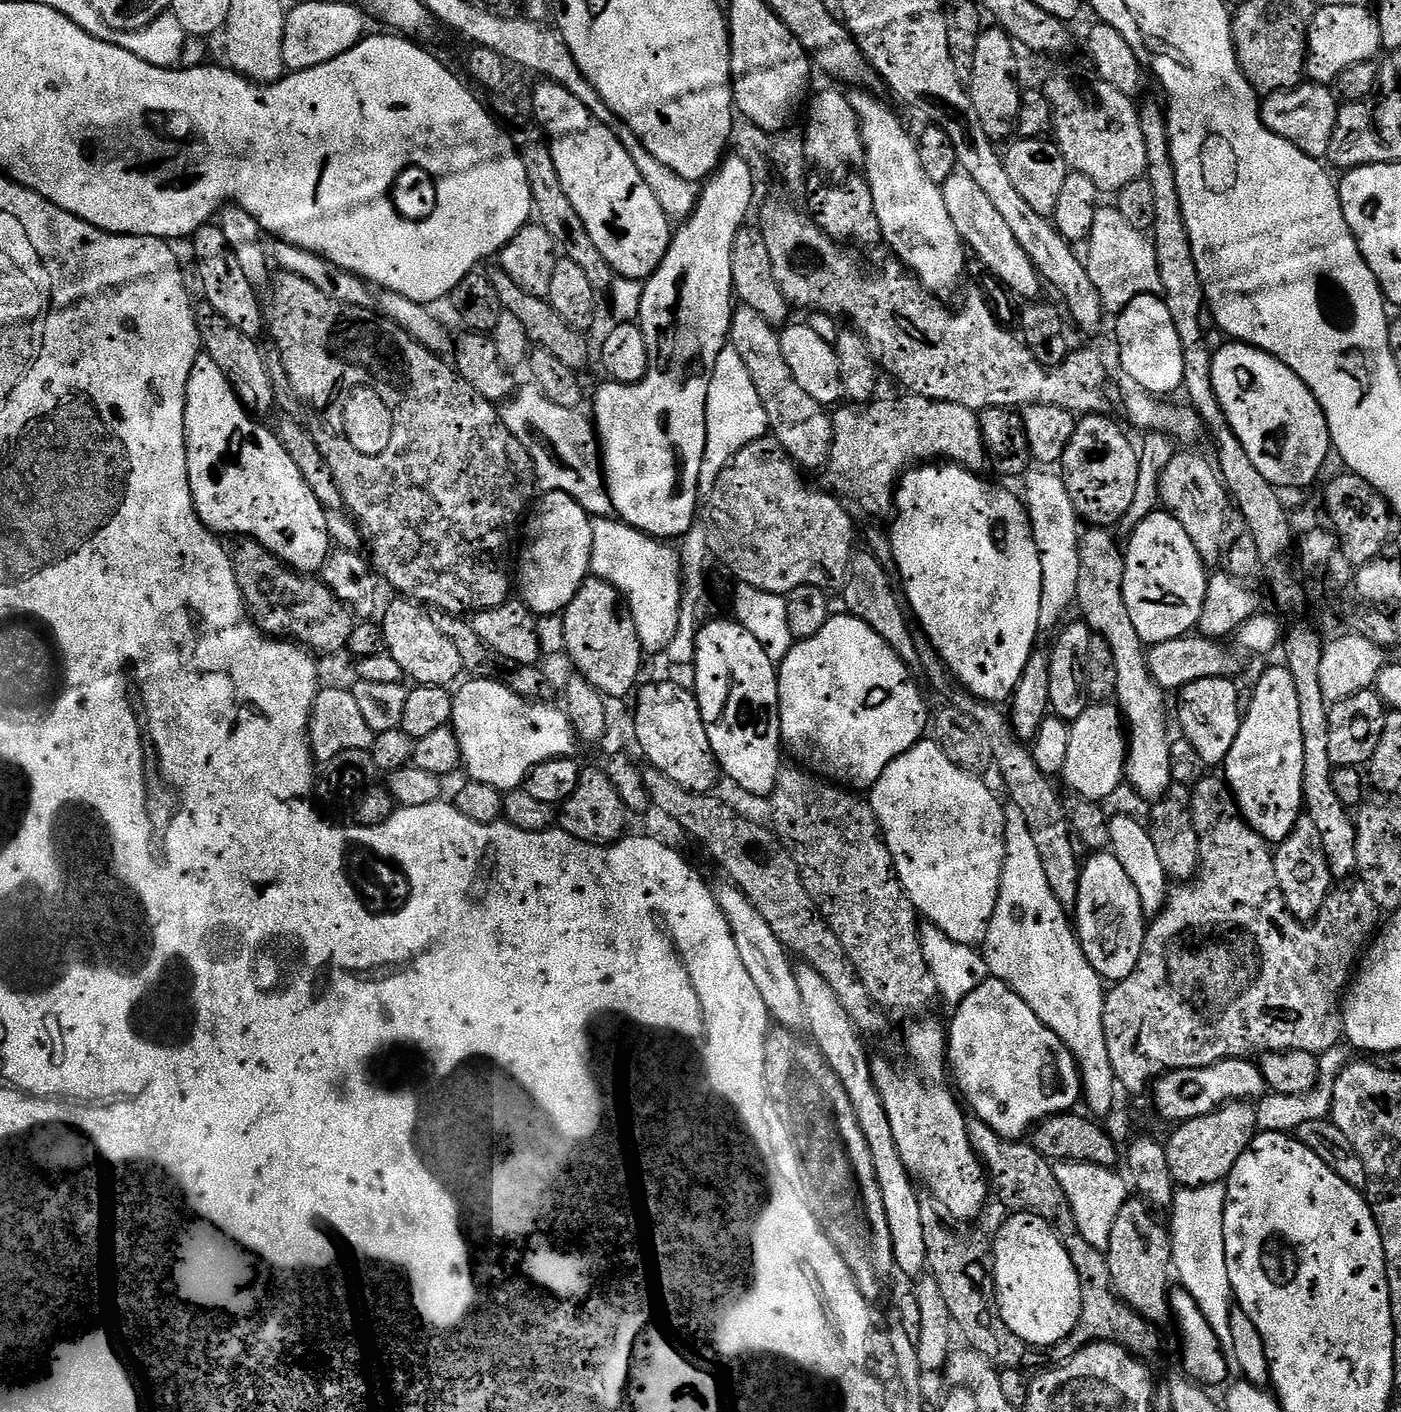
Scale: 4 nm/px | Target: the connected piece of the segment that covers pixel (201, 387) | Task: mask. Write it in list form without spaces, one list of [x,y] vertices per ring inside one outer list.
[[[203,354],[197,356],[186,386],[184,431],[188,437],[190,490],[198,518],[221,537],[257,540],[288,567],[305,574],[319,573],[330,555],[329,513],[325,512],[318,498],[314,498],[314,490],[306,486],[306,478],[302,478],[298,466],[294,466],[294,458],[286,454],[286,446],[282,446],[275,431],[256,420],[259,419],[240,403],[218,362]]]

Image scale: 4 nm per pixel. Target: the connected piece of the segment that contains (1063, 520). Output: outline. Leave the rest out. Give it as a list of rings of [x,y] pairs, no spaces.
[[[1056,470],[1036,471],[1040,472],[1029,471],[1023,477],[1022,499],[1042,558],[1042,607],[1038,609],[1038,622],[1041,629],[1056,630],[1061,627],[1068,607],[1071,609],[1076,602],[1082,521],[1074,510],[1074,502],[1070,502],[1063,475]]]

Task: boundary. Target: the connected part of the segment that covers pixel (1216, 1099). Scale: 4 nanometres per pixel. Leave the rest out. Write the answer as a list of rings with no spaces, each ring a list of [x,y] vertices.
[[[1233,1058],[1201,1068],[1179,1068],[1163,1073],[1151,1089],[1157,1110],[1171,1122],[1183,1122],[1208,1114],[1223,1104],[1256,1102],[1266,1092],[1266,1083],[1259,1063],[1252,1061],[1251,1064],[1250,1061],[1248,1058]]]

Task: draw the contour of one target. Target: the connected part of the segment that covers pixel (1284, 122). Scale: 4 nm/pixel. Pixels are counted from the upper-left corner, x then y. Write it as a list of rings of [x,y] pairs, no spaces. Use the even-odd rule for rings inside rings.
[[[1311,82],[1302,83],[1290,90],[1271,92],[1269,96],[1263,97],[1260,105],[1260,115],[1271,132],[1286,138],[1308,156],[1317,158],[1328,155],[1340,110],[1338,97],[1331,87]]]

